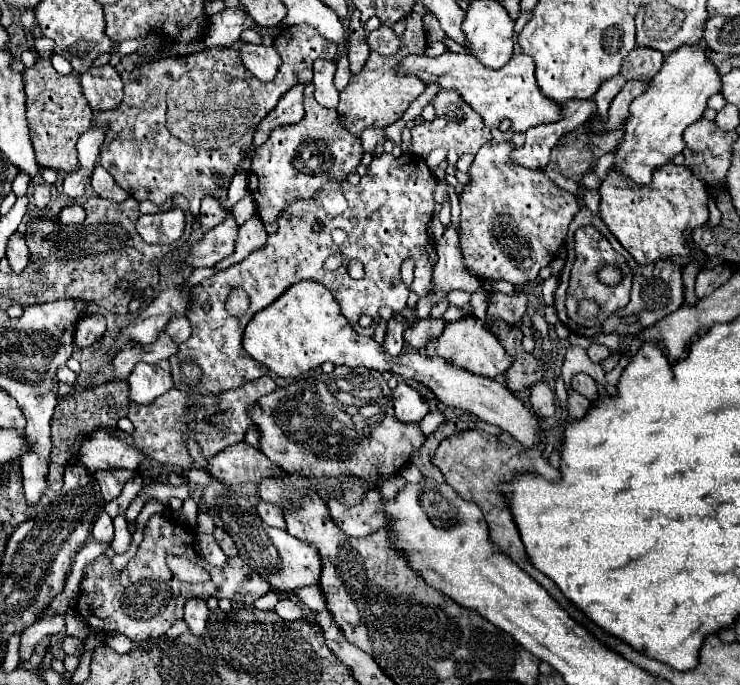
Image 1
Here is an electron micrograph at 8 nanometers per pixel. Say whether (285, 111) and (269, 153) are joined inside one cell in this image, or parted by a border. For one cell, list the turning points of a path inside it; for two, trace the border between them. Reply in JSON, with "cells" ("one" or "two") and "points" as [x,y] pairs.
{"cells":"two","points":[[253,150],[261,148],[267,142],[273,129],[283,125],[298,123],[303,119],[305,114],[303,103],[305,86]]}

